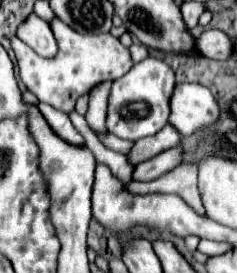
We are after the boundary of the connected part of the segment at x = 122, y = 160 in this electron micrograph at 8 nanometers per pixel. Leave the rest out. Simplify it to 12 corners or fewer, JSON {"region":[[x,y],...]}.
{"region":[[76,111],[70,121],[84,137],[96,161],[108,165],[112,175],[130,183],[134,163],[128,155],[104,147]]}

